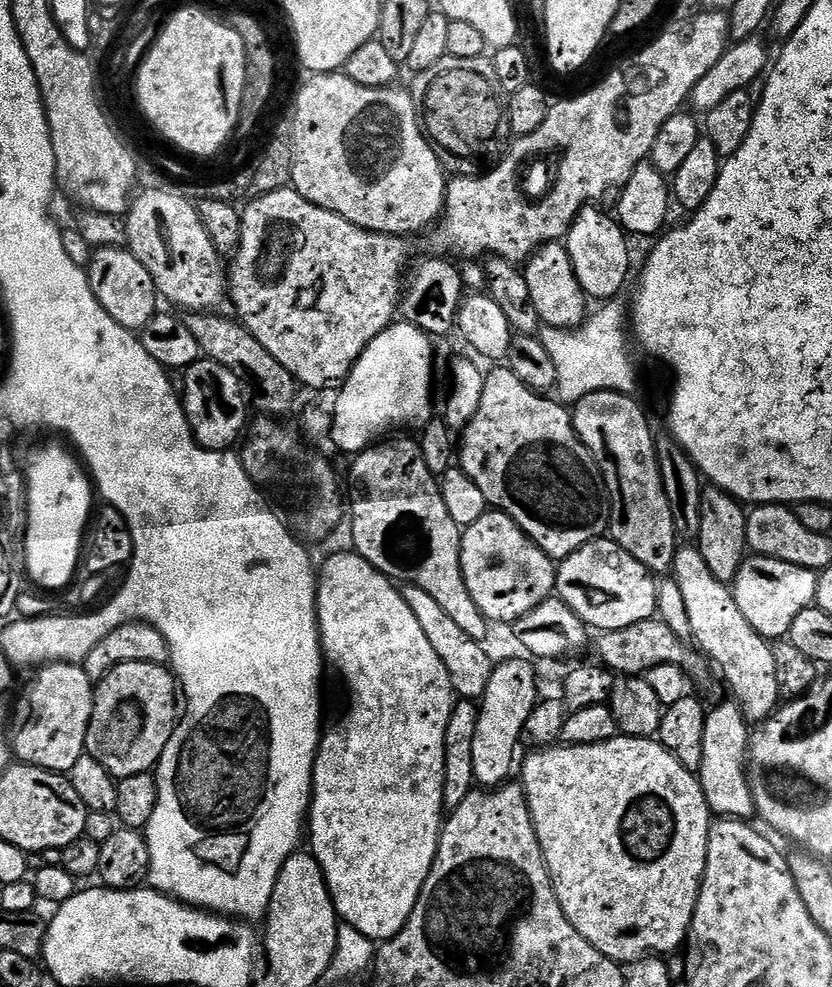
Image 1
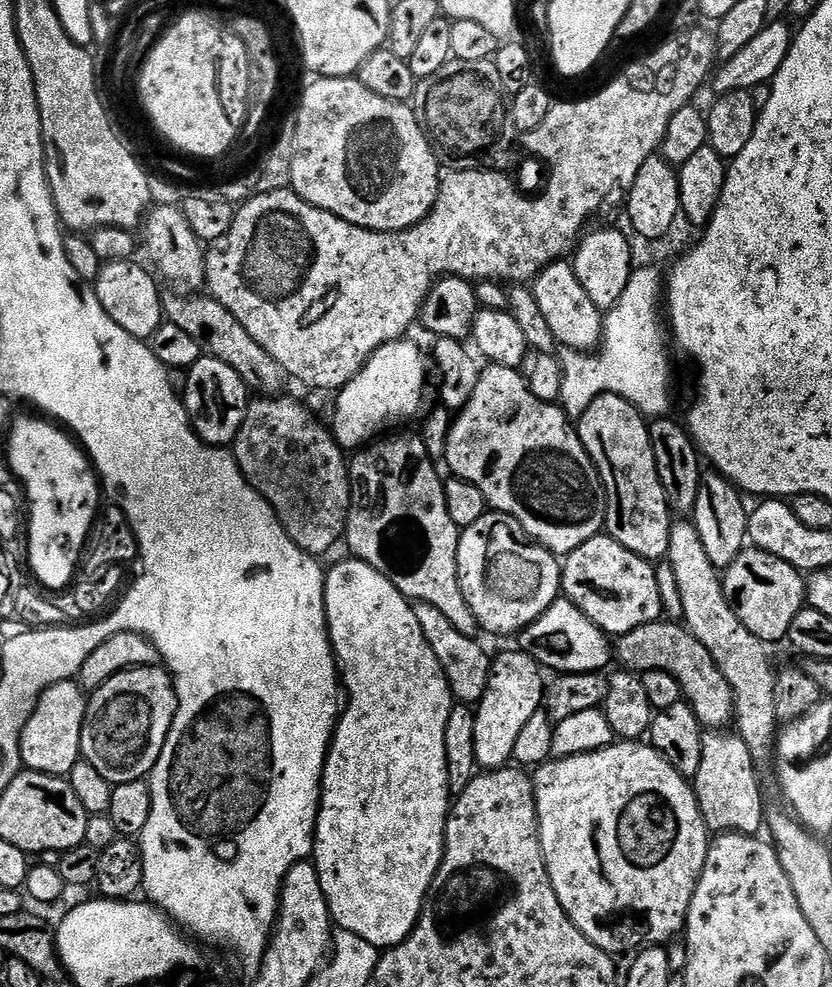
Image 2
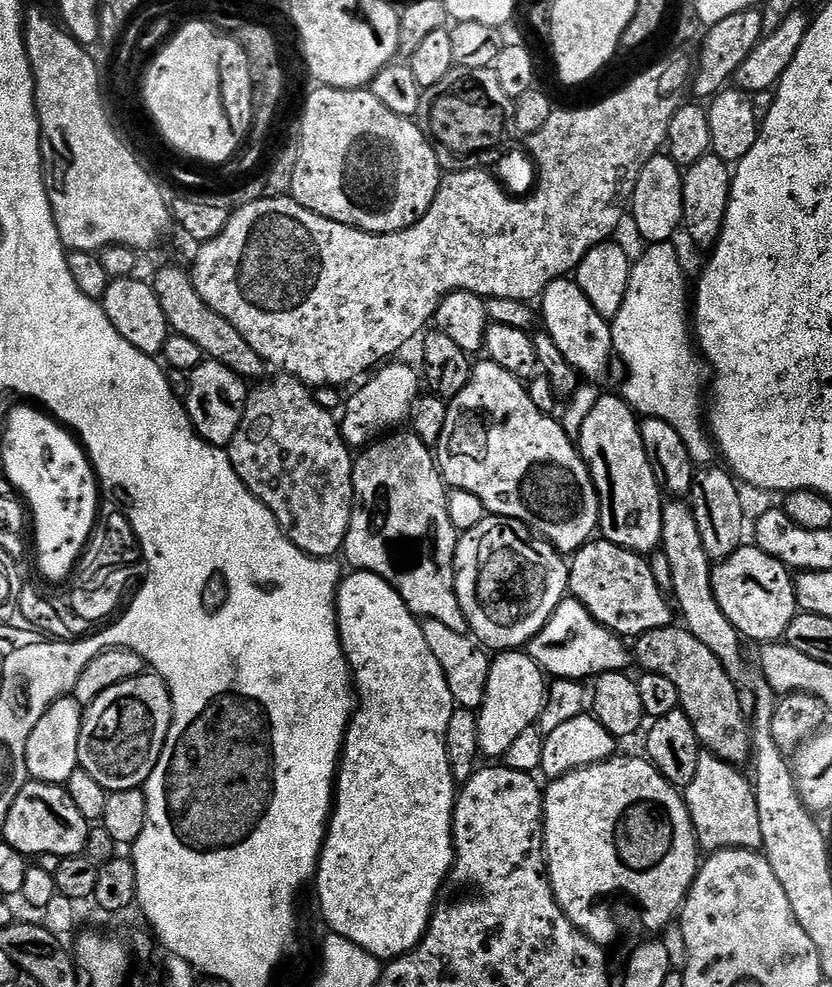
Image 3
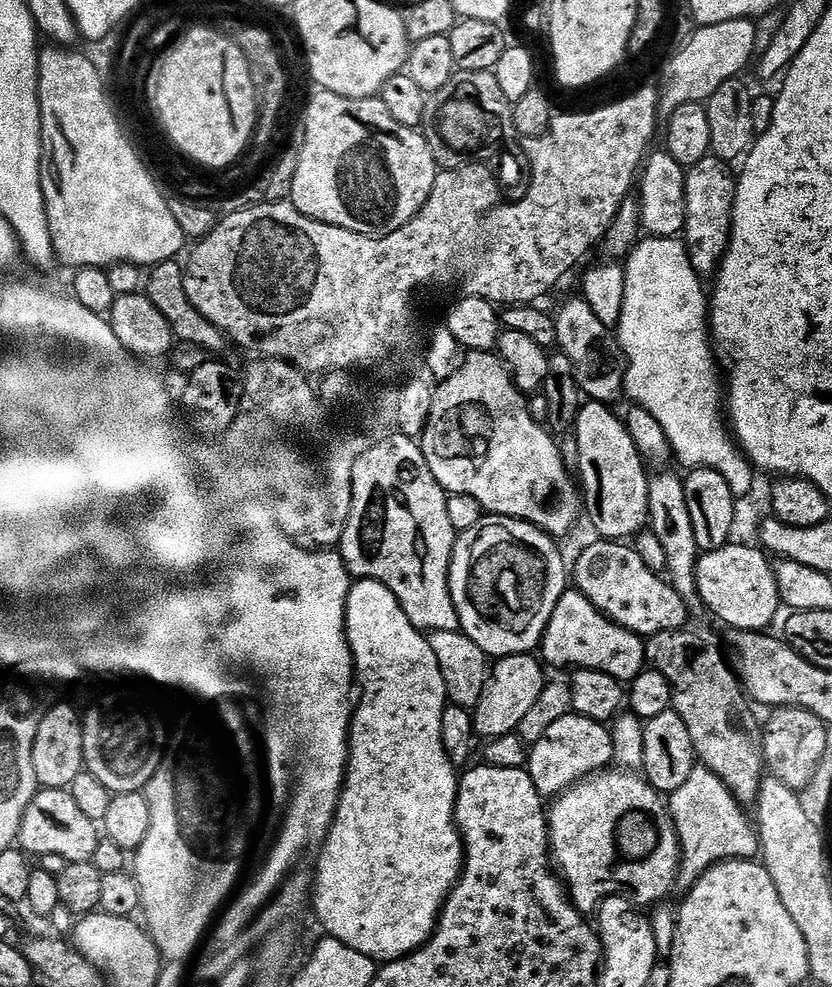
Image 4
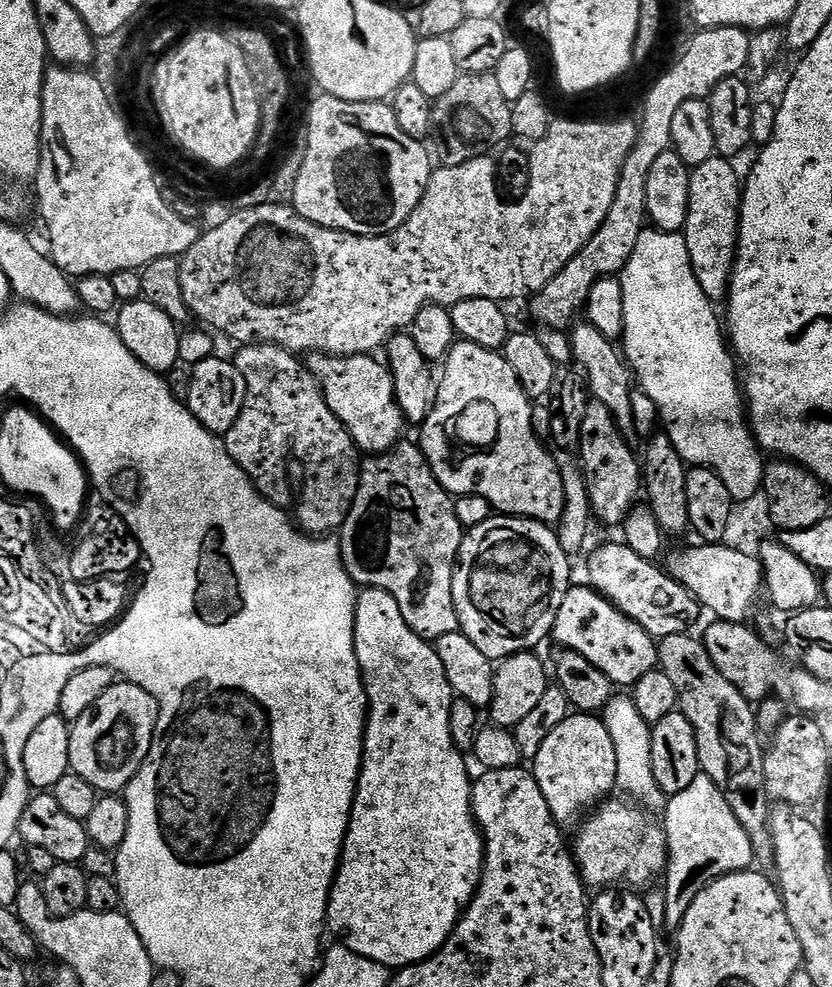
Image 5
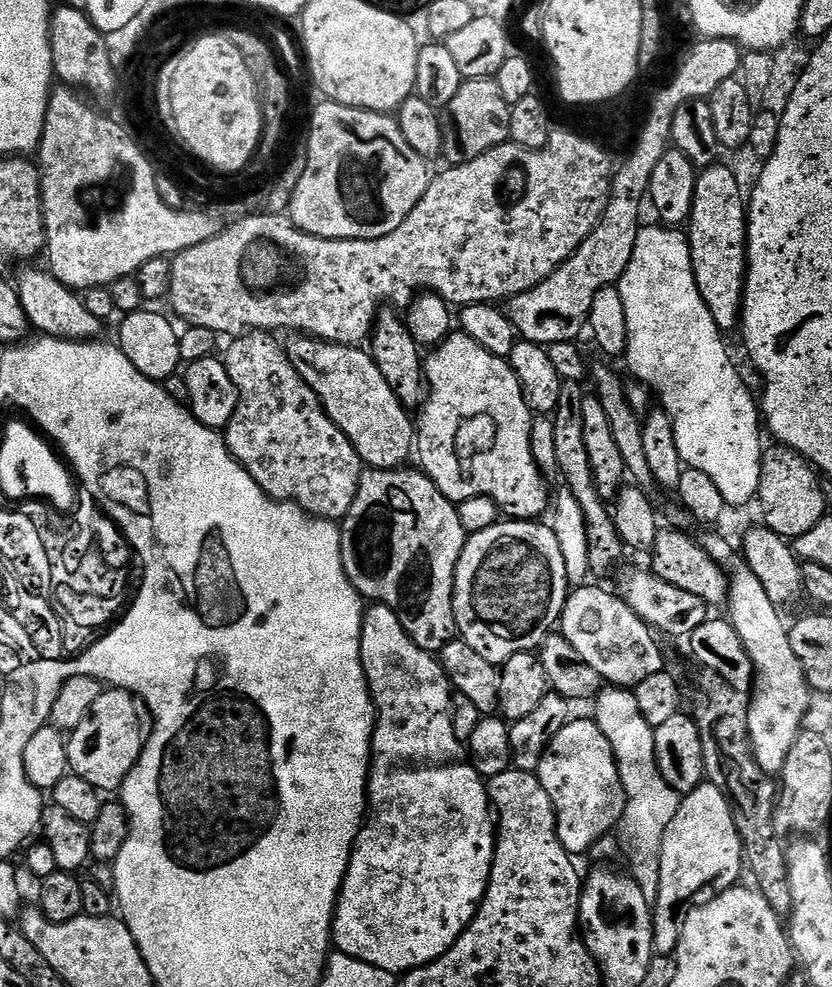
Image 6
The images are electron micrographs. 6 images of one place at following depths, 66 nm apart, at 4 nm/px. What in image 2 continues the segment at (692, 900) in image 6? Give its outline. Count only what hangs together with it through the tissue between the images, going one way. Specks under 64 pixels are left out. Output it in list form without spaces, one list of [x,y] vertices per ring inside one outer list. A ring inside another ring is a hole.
[[[728,730],[704,732],[702,766],[698,766],[694,787],[704,825],[713,833],[740,832],[743,836],[756,836],[759,828],[761,831],[765,827],[766,807],[756,768],[757,761],[746,750],[746,742],[742,742],[740,735]]]

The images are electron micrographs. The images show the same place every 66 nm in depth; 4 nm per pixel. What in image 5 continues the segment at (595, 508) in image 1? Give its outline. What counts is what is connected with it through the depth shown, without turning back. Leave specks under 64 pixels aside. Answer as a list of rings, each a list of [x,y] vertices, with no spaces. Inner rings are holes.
[[[457,339],[443,361],[442,367],[444,367],[444,377],[439,377],[436,399],[432,401],[432,412],[425,418],[422,427],[419,429],[419,432],[421,432],[420,440],[418,439],[419,447],[422,449],[425,458],[428,459],[432,473],[436,475],[440,485],[453,497],[481,496],[482,498],[486,498],[486,502],[490,502],[497,513],[505,516],[523,516],[530,520],[539,520],[541,524],[549,526],[559,525],[564,513],[564,494],[560,466],[557,457],[555,455],[552,457],[540,445],[543,444],[541,437],[537,436],[536,431],[532,428],[533,405],[518,382],[518,374],[514,374],[514,370],[510,370],[510,362],[506,362],[506,358],[500,352],[491,352],[482,346],[474,346],[474,342],[470,342],[469,340]]]

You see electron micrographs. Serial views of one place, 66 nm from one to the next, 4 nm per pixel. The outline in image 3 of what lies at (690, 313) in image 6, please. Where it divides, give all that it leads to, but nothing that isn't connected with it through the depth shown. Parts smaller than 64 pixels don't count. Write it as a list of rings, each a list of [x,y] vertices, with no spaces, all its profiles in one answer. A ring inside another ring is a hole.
[[[671,243],[654,244],[645,247],[645,252],[641,254],[640,261],[637,259],[632,265],[632,273],[630,274],[630,286],[626,286],[626,298],[622,302],[622,310],[618,310],[618,314],[610,321],[612,325],[612,347],[615,355],[622,363],[628,367],[628,377],[624,380],[624,389],[622,395],[624,401],[632,407],[632,411],[639,414],[641,417],[653,416],[656,419],[664,419],[681,435],[682,441],[685,443],[686,450],[689,451],[689,456],[692,459],[693,465],[708,466],[713,463],[712,452],[714,456],[714,441],[710,435],[709,429],[706,427],[706,400],[703,400],[700,395],[706,392],[706,388],[700,385],[700,364],[702,368],[702,360],[698,355],[697,345],[694,343],[694,328],[690,323],[690,284],[684,281],[684,268],[680,265],[680,260],[676,257],[676,252],[672,249]]]

